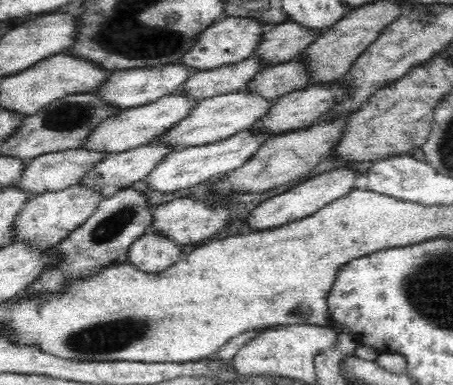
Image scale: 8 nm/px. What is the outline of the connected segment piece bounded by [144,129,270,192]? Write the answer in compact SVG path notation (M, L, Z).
M247 129L218 142L174 150L147 174L144 181L150 190L156 192L176 192L182 188L196 186L200 182L240 168L268 138L270 135L263 132L251 132Z

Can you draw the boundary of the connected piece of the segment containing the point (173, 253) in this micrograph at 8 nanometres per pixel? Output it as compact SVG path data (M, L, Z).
M147 231L130 245L127 261L138 271L156 274L176 264L182 254L181 245Z

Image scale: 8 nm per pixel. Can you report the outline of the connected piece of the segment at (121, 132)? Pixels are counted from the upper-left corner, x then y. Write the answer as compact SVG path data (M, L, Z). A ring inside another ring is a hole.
M173 93L156 100L136 106L136 108L121 109L117 116L102 120L94 130L89 132L81 148L94 152L124 152L142 145L147 145L170 130L179 120L184 120L188 113L197 105L200 98L190 98L181 94Z

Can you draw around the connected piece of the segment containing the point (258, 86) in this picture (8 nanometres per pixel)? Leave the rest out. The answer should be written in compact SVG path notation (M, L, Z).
M302 60L264 66L246 84L250 95L262 99L276 99L290 91L298 91L310 84L309 72Z

